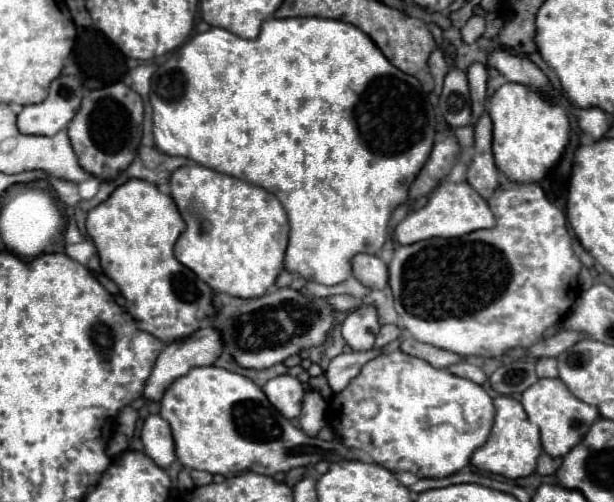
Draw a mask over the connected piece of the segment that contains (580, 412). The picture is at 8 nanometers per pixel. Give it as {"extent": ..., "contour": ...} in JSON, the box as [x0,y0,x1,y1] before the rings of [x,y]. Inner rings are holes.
{"extent":[522,379,598,457],"contour":[[[538,379],[522,393],[522,405],[528,419],[540,429],[544,451],[552,457],[564,457],[574,445],[578,445],[578,441],[582,441],[590,425],[598,419],[598,409],[576,399],[560,379]]]}

